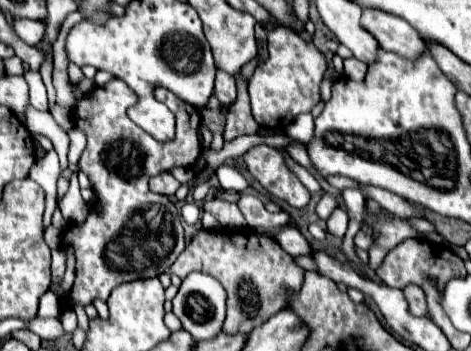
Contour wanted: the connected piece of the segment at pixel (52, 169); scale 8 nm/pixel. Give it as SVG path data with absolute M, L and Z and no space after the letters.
M50 150L44 160L38 160L28 174L32 180L36 180L46 190L46 214L44 214L44 226L50 224L52 214L56 210L56 180L60 176L60 164L54 150Z

